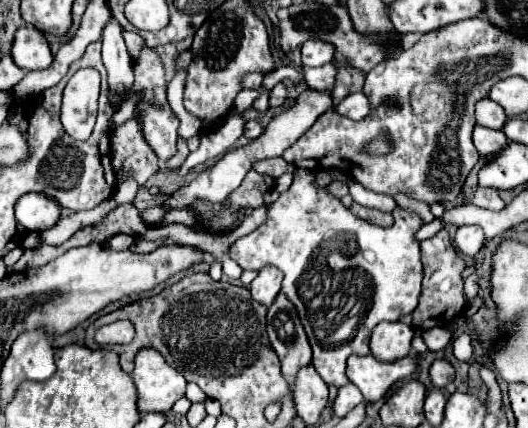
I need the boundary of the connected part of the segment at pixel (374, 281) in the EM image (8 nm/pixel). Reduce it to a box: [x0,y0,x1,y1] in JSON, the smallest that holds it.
[229,170,423,386]

